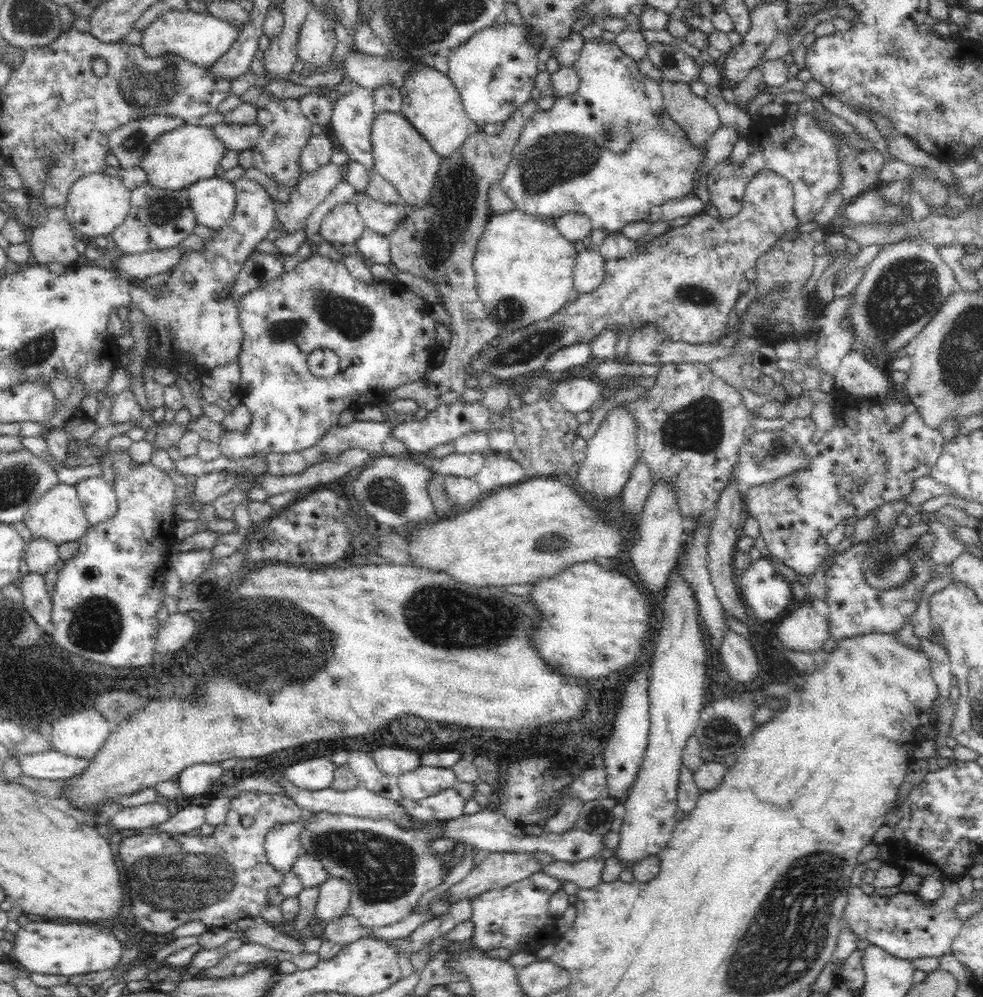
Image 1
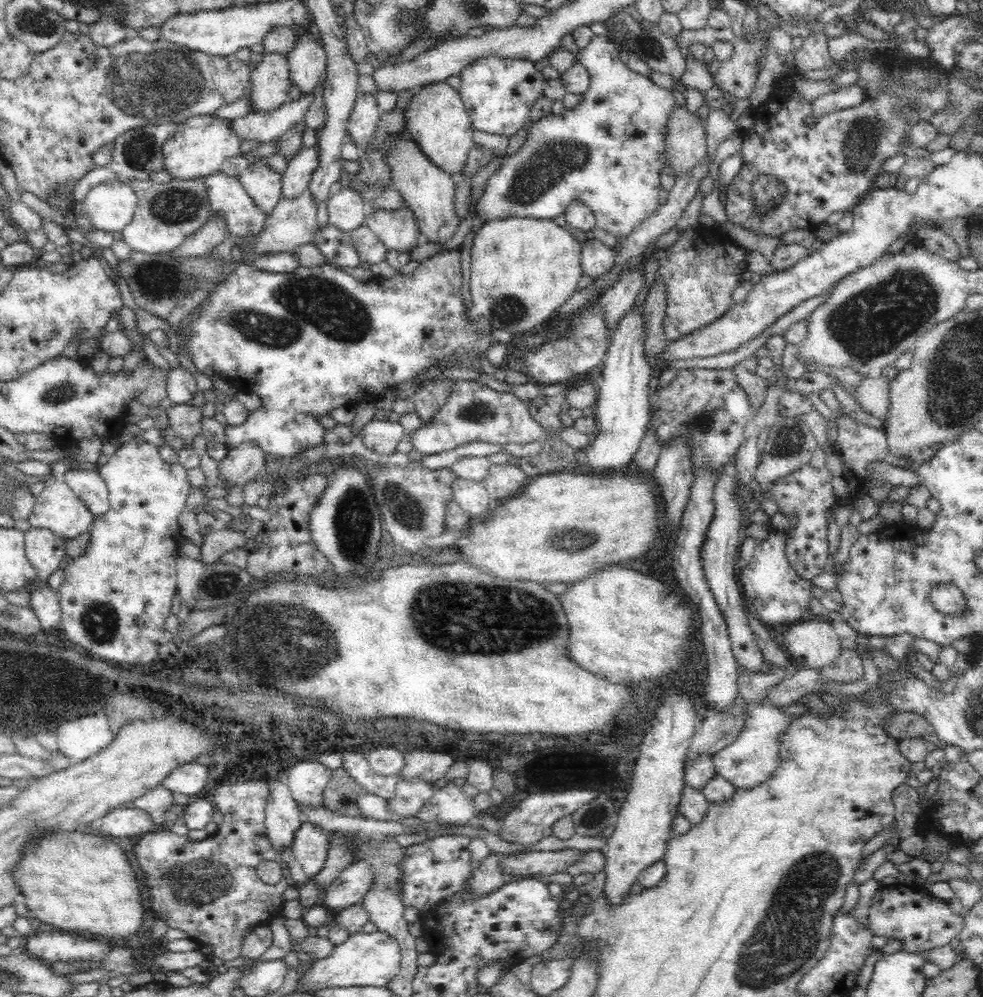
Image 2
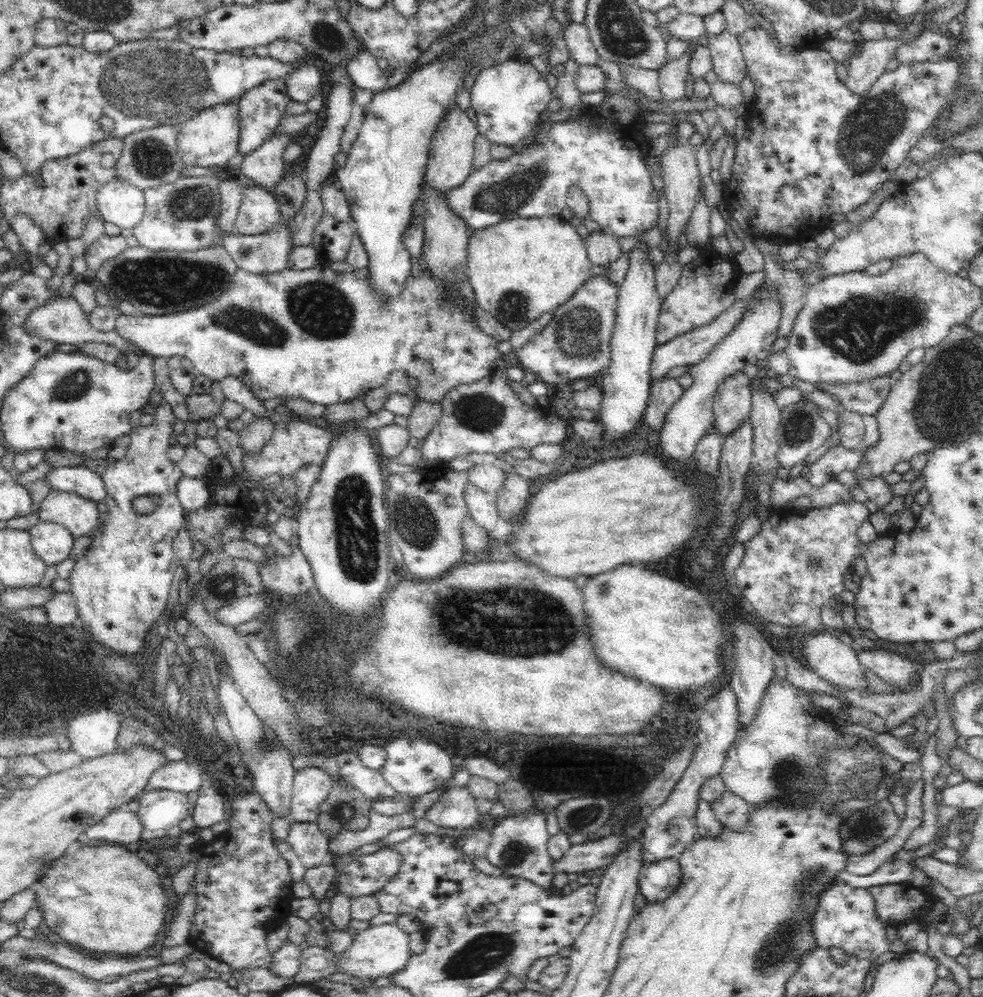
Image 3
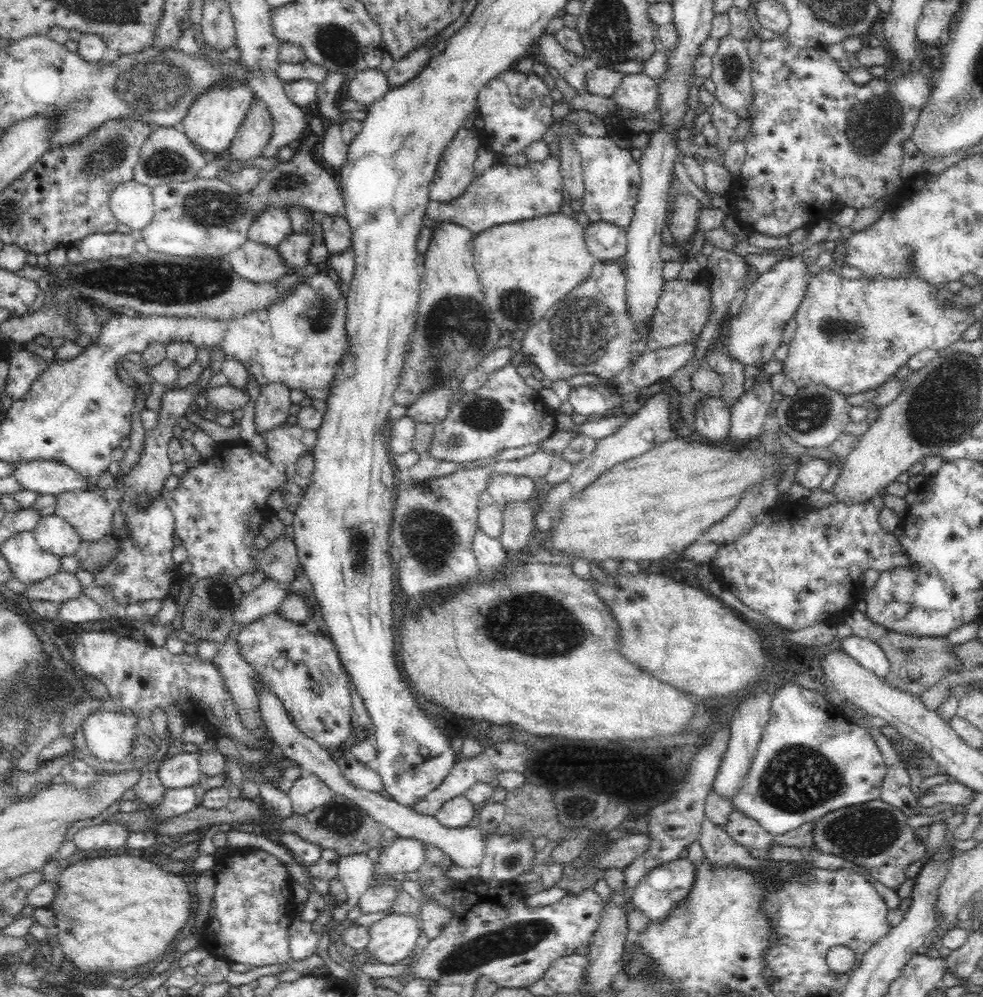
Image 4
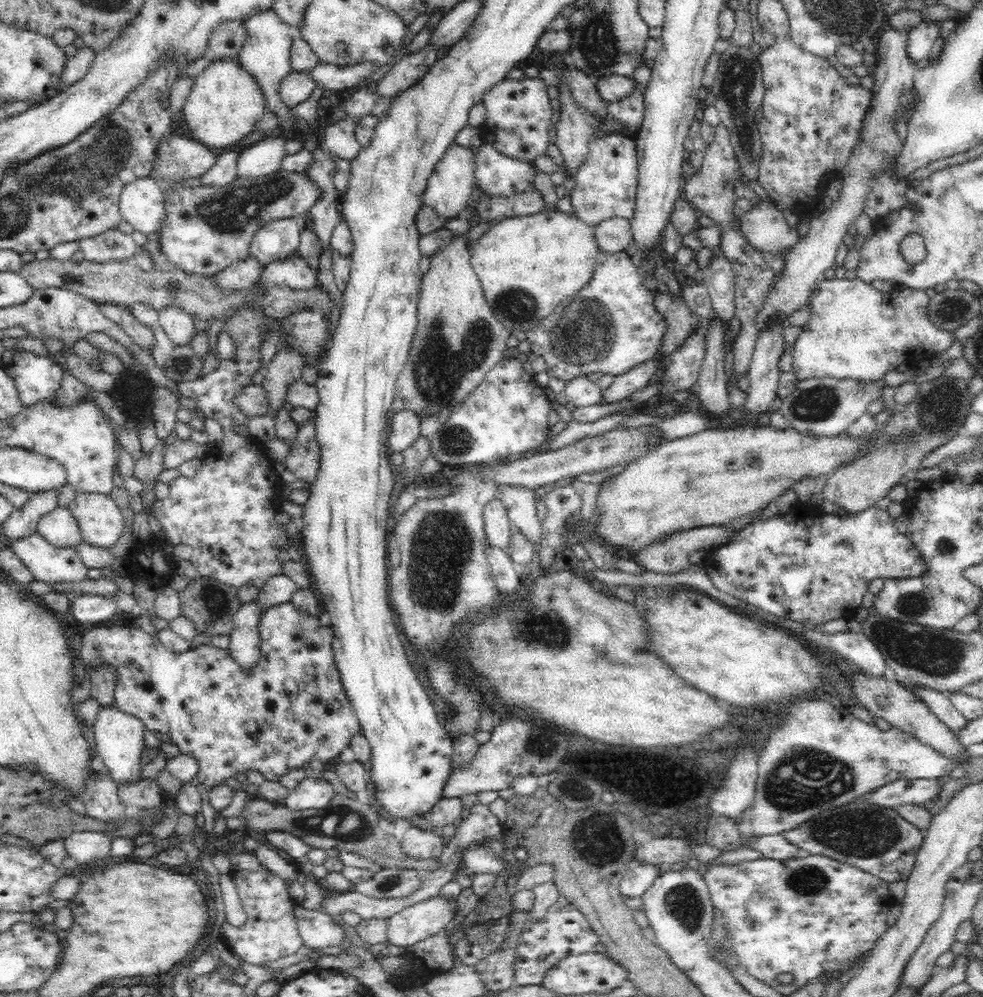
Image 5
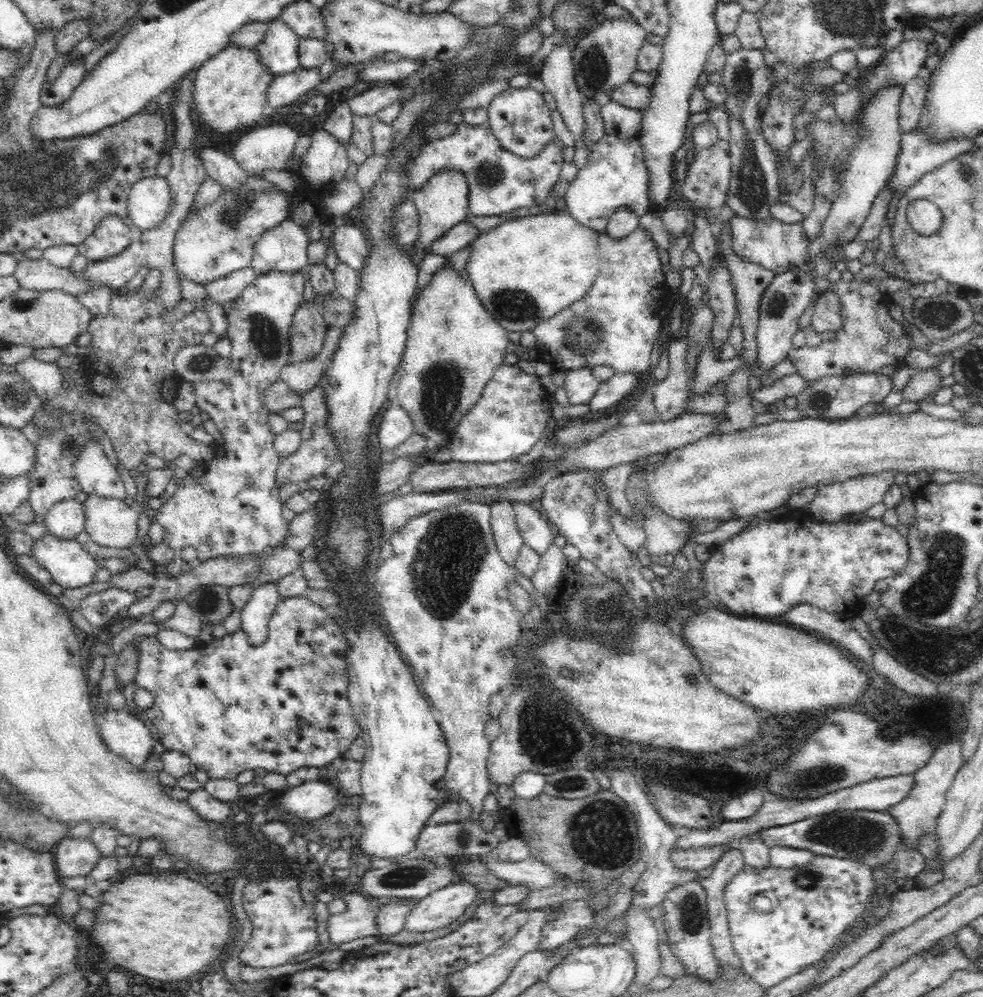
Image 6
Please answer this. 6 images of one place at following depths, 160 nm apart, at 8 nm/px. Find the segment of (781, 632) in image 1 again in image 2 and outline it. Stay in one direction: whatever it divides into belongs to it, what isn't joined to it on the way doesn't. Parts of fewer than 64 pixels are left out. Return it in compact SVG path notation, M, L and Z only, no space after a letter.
M809 615L790 624L785 631L784 646L795 661L818 672L838 662L843 649L832 623Z

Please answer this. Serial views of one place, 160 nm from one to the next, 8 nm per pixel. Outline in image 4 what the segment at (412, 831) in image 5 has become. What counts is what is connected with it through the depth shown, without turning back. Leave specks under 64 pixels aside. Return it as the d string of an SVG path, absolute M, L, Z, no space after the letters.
M399 837L389 848L383 848L374 856L373 874L398 874L417 871L427 860L426 844L412 837Z

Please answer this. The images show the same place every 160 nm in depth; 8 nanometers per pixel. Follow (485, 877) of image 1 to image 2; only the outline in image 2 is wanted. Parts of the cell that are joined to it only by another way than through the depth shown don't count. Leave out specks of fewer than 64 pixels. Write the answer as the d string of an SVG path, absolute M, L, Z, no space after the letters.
M568 848L550 852L528 852L522 856L501 857L501 867L504 874L514 876L550 876L558 872L565 872L570 865L580 861L590 851L578 851Z

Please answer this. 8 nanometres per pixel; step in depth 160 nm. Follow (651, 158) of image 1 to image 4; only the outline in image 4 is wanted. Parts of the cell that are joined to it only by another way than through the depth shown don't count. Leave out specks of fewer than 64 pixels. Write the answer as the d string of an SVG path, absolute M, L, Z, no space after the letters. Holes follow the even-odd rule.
M584 133L581 136L570 135L572 144L580 153L583 168L584 194L580 198L582 212L588 216L590 223L603 221L627 230L632 223L640 188L639 162L632 157L631 150L621 148L608 137L592 138ZM548 155L542 162L530 161L525 167L494 163L482 176L472 181L464 194L453 201L440 203L429 200L425 215L434 224L458 224L477 234L492 226L558 213L563 199L562 190L563 180L558 155Z

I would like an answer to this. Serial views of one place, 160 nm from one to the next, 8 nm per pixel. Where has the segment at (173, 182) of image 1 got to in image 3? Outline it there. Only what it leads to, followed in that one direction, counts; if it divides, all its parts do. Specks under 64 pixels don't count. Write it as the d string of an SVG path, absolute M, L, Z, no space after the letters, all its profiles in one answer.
M238 101L208 106L187 121L181 122L178 125L177 150L183 158L183 164L225 169L230 158L238 154L239 122Z

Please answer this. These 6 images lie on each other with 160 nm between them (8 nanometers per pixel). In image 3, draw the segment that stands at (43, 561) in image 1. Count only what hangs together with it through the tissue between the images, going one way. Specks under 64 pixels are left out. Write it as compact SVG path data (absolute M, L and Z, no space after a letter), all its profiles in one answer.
M42 520L32 526L29 533L36 554L47 566L60 563L71 556L74 536L65 526Z

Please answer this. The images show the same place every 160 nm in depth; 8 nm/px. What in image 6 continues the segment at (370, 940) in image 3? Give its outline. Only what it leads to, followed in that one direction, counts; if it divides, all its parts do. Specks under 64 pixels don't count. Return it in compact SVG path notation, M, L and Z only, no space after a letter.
M467 880L450 883L419 900L409 912L404 929L410 932L430 932L452 924L476 900L479 887Z

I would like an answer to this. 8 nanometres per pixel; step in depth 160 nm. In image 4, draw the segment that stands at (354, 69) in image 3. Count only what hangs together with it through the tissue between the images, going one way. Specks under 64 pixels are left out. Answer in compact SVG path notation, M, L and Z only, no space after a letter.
M380 68L357 71L346 82L345 87L348 89L345 98L366 108L391 89L385 73Z

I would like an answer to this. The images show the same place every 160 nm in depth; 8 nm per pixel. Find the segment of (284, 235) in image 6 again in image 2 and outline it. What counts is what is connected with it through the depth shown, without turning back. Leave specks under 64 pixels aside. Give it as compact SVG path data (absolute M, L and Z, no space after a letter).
M222 171L205 177L210 203L210 216L220 213L226 217L234 238L258 235L265 227L268 215L256 206L254 199L242 186L239 175L229 176Z

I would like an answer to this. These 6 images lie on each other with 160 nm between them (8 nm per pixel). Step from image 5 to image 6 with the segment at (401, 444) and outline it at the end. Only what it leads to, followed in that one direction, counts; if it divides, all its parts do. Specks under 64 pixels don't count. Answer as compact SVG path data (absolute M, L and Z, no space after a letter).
M394 403L382 416L378 427L377 438L379 446L384 449L396 448L412 436L412 421L408 413Z

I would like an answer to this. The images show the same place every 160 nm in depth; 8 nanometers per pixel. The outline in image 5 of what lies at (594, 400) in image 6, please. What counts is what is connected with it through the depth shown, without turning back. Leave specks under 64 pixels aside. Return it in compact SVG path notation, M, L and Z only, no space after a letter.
M657 357L648 360L646 364L640 364L628 372L624 372L624 374L614 376L612 384L602 390L602 402L618 402L633 392L644 389L648 385L648 380L652 378L652 374L659 368L665 368L667 360L666 357Z

